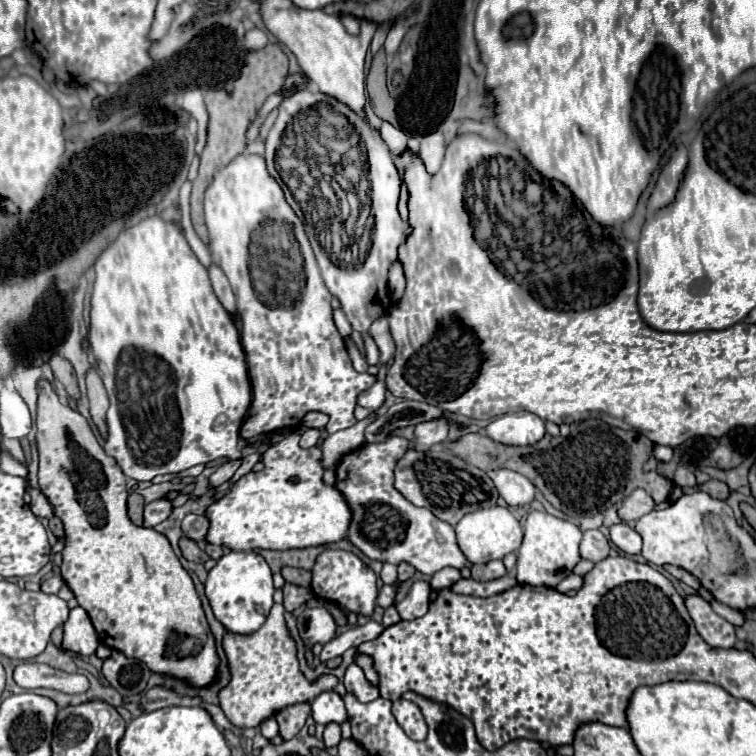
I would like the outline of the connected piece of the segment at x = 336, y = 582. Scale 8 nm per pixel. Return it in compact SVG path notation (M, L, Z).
M325 550L313 568L313 592L323 598L331 600L341 606L345 614L361 614L371 616L375 602L377 602L377 576L375 572L363 564L355 554L345 550Z

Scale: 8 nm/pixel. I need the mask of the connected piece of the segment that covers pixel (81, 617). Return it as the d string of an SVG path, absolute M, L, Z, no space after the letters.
M75 606L69 614L69 620L65 622L65 638L63 638L63 648L71 650L79 656L89 656L95 654L99 646L99 636L87 616L87 612L81 606Z

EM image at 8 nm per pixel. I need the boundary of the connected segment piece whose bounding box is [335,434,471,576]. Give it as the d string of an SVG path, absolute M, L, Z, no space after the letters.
M389 434L385 442L363 442L349 454L345 454L337 464L337 490L341 490L349 510L353 514L349 524L347 540L357 546L367 558L389 562L389 542L397 546L395 562L407 562L421 574L435 574L445 566L471 568L465 554L455 542L455 530L451 524L433 516L431 510L413 506L395 486L393 470L397 460L407 452L409 440Z

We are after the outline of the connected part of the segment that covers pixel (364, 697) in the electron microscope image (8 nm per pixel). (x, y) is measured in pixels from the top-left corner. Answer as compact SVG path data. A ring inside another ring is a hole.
M351 664L351 666L347 668L345 678L343 678L343 684L345 684L345 688L347 688L359 702L371 702L371 700L379 698L377 686L373 686L373 684L365 678L363 670L361 670L357 664Z

